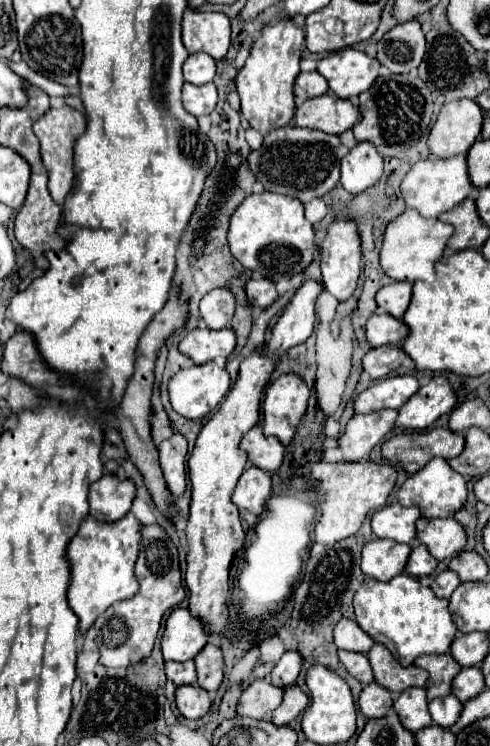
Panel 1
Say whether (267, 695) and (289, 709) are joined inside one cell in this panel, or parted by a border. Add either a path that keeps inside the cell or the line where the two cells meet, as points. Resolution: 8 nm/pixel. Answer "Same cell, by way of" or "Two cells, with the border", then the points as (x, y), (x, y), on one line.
Two cells, with the border (270, 720), (271, 713), (274, 712), (274, 710), (276, 710), (276, 708), (278, 708), (278, 706), (280, 706), (280, 704), (282, 703), (283, 689)

